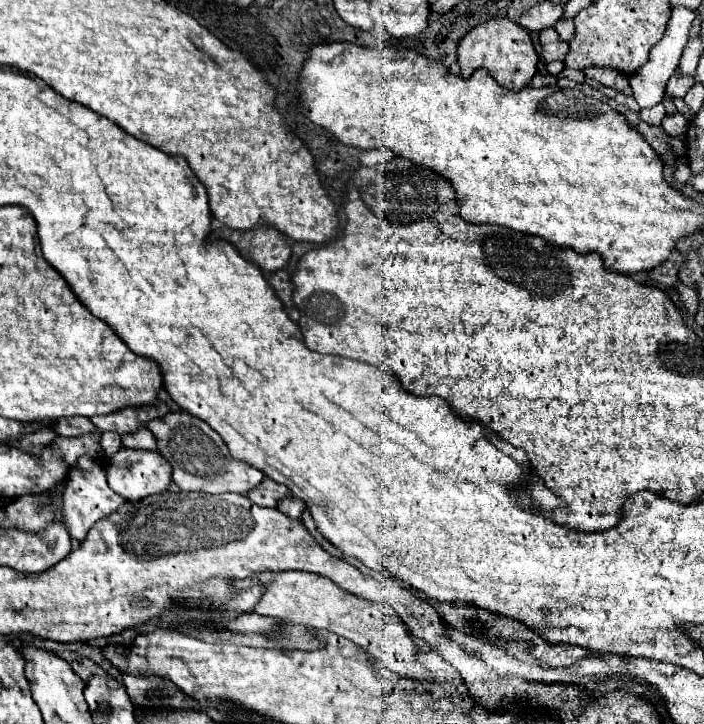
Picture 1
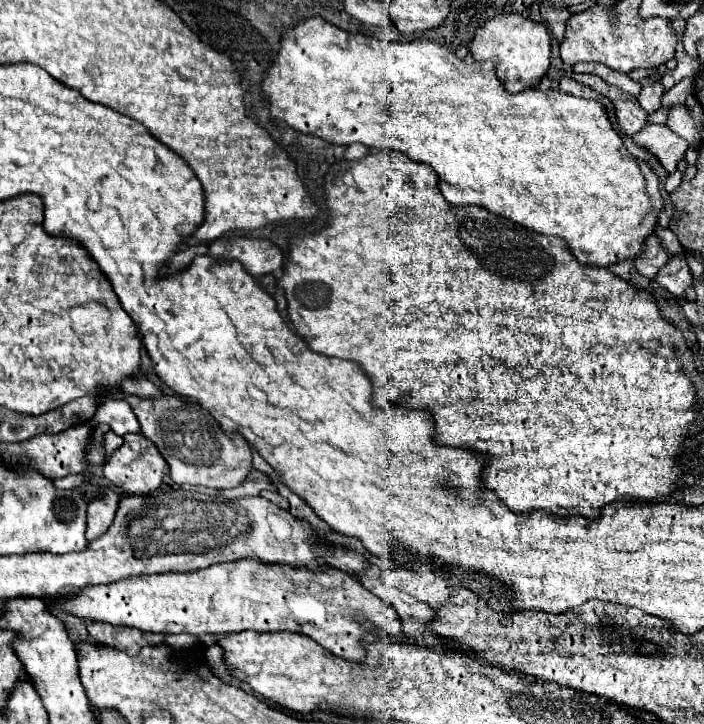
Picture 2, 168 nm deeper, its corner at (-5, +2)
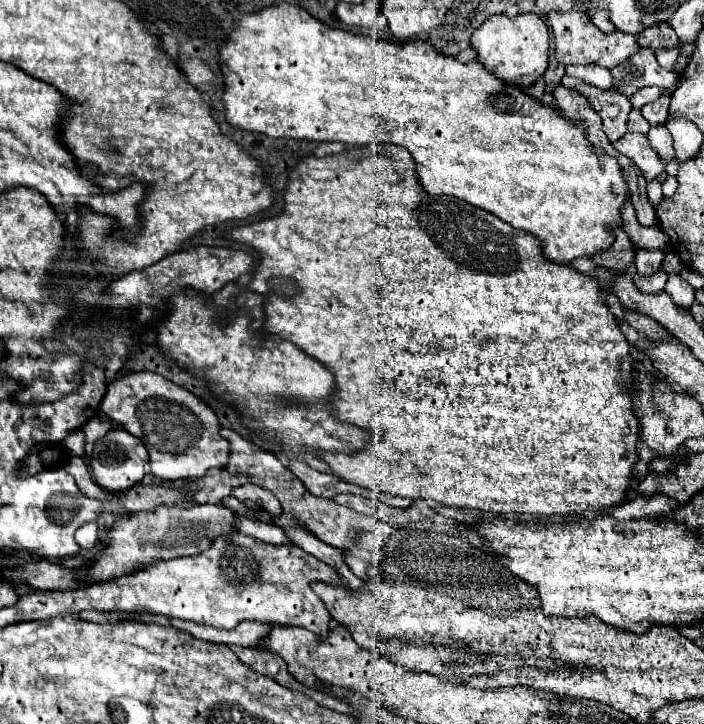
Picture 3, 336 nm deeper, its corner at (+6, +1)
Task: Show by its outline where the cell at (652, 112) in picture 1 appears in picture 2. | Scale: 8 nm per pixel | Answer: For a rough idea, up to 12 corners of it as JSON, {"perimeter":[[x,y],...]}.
{"perimeter":[[660,83],[644,87],[638,95],[646,113],[660,109],[658,99],[664,93]]}

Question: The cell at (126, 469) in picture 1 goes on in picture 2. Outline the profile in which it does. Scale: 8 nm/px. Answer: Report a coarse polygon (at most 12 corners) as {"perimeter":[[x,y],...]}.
{"perimeter":[[124,435],[104,463],[128,495],[162,485],[168,463],[144,435]]}

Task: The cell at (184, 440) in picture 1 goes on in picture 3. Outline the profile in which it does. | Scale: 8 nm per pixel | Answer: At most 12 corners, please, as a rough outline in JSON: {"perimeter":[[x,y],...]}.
{"perimeter":[[161,375],[107,386],[101,410],[161,480],[225,468],[215,412]]}

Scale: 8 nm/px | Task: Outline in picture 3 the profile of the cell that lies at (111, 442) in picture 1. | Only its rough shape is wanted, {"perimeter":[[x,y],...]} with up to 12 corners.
{"perimeter":[[111,418],[89,420],[85,434],[85,454],[91,458],[93,442],[111,430]]}

